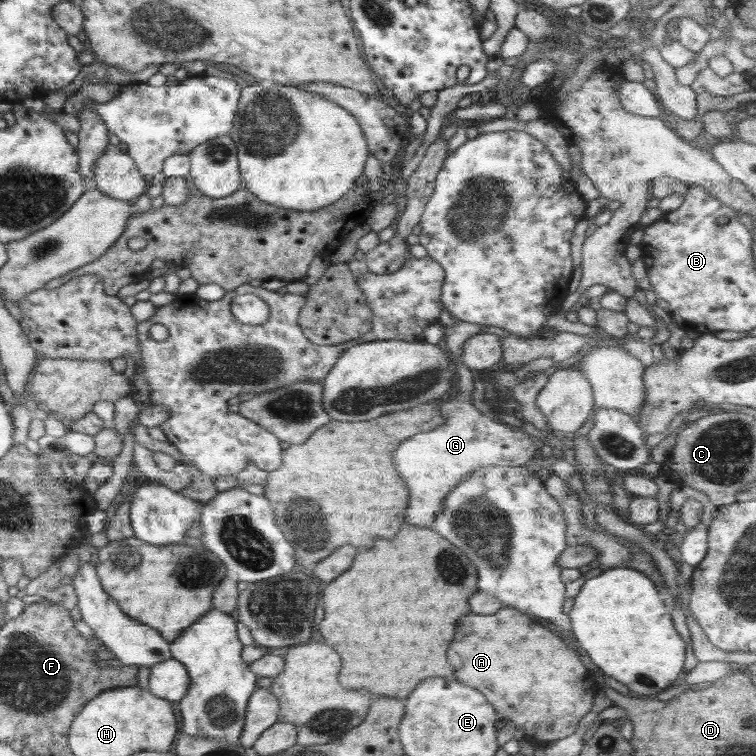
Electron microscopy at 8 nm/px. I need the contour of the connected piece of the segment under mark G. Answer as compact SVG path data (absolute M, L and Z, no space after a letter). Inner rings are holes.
M439 320L437 323L444 328L446 346L456 361L455 372L460 378L460 394L442 403L442 414L446 416L442 425L430 432L412 435L412 438L404 440L392 452L394 468L409 493L405 523L430 528L435 515L441 512L442 500L452 491L452 488L466 480L470 473L480 467L492 465L520 467L527 459L534 456L538 448L534 444L534 438L524 430L514 428L502 420L499 422L489 414L482 414L470 402L466 402L464 392L472 391L474 380L471 371L462 364L462 346L469 335L474 336L482 332L486 324L472 322L467 325L464 321L459 321L450 326Z

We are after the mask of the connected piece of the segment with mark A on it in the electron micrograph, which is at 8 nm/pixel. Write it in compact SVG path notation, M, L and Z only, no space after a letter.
M503 606L499 612L490 614L490 616L470 614L470 616L466 616L466 618L460 618L460 622L456 624L454 644L452 644L450 650L448 650L448 660L452 662L452 666L454 666L454 670L456 670L456 678L458 678L460 682L464 682L464 684L468 684L468 686L480 690L480 692L486 696L485 699L494 706L495 712L498 712L497 718L504 722L512 720L516 728L522 728L525 738L533 746L537 746L537 748L542 748L552 742L560 740L561 738L570 736L576 731L578 722L582 720L582 717L592 710L593 700L596 694L596 683L592 673L582 666L582 662L578 660L576 652L574 652L574 650L568 650L566 644L564 644L560 638L556 638L554 634L550 634L547 628L542 628L541 622L536 617L520 613L520 610L516 608Z

